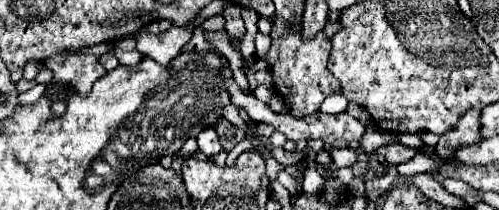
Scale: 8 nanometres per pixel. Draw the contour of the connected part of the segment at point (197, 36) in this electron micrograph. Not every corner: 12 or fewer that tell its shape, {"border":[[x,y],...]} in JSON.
{"border":[[197,28],[183,50],[207,52],[215,48],[203,38],[203,30]]}

